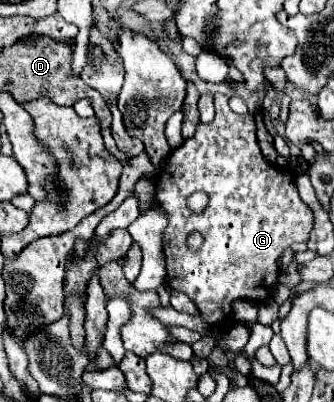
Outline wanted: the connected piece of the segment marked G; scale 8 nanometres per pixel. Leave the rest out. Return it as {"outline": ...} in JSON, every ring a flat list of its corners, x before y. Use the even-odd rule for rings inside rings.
{"outline":[[215,93,215,109,217,109,217,115,215,115,215,119,213,119,213,123,211,123,211,125,199,123,195,135,193,135,191,139,183,141,181,147,173,149,171,155,165,159,165,163,159,167,159,171,157,171,157,175,155,175,155,205,167,215,167,221,169,221,169,223,167,223,167,229,163,231,163,251,165,251,165,263,167,263,167,279,165,279,165,285,167,285,171,291,185,293,185,295,197,305,197,309,199,309,203,321,205,321,209,327,219,327,219,325,223,325,227,319,231,319,231,315,233,315,231,303,233,303,235,299,247,299,247,301,265,301,265,299,269,299,271,293,273,293,275,281,279,279,279,263,277,263,277,261,279,261,281,253,283,253,289,245,293,245,293,243,307,243,307,241,309,241,309,233,311,233,313,223,315,223,313,209,299,197,297,187,295,187,295,179,293,179,293,177,285,177,279,169,271,167,271,163,261,155,259,145,257,145,257,135,255,135,255,131,257,131,257,129,255,129,255,117,249,115,249,113,247,113,247,115,237,115,237,113,233,113,233,111,229,109,229,97,223,95,223,93],[195,191,203,191,203,193,209,195,207,207,205,207,203,211,199,211,199,213,191,211,189,205,187,205,189,195,193,195],[195,231,201,233,201,237,205,239,203,245,201,245,199,249,191,249,191,247,187,245,189,235,195,233]]}

